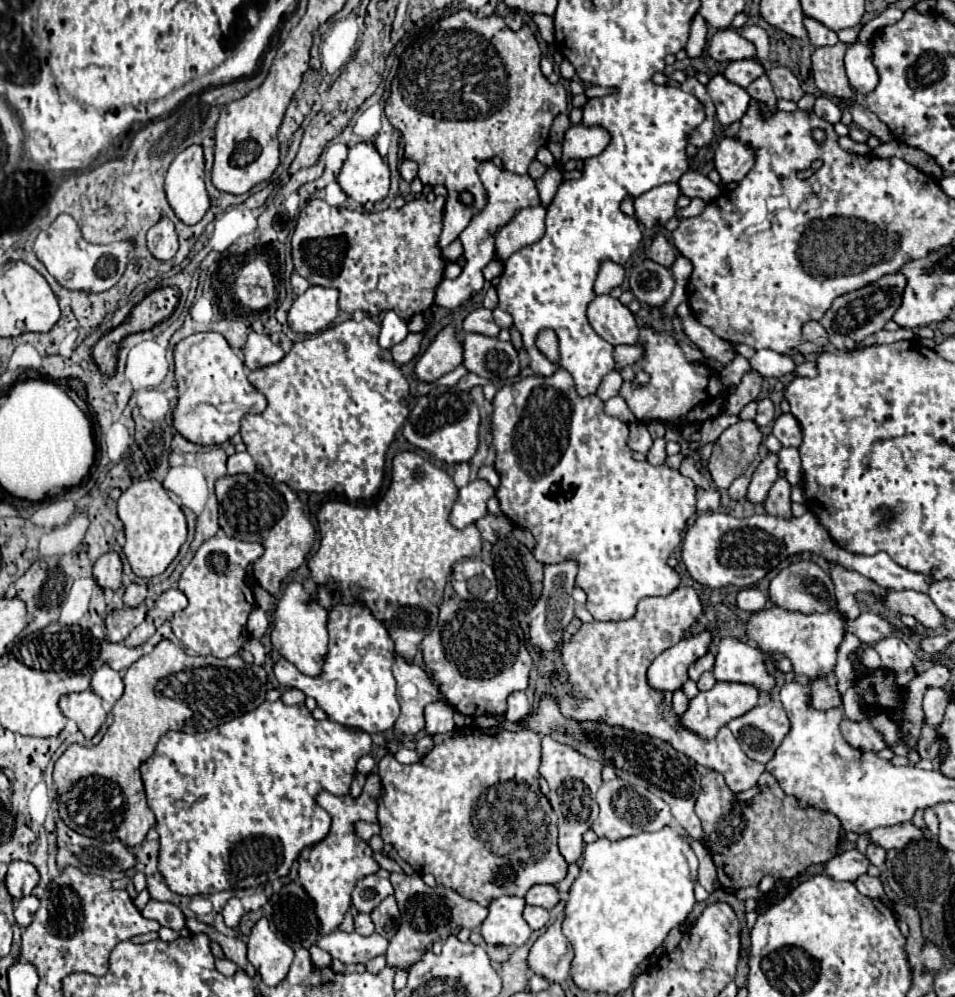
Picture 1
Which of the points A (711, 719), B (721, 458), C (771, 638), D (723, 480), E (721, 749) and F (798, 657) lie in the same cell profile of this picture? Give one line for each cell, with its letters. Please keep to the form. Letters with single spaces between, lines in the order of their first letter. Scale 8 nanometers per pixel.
A
B D
C F
E

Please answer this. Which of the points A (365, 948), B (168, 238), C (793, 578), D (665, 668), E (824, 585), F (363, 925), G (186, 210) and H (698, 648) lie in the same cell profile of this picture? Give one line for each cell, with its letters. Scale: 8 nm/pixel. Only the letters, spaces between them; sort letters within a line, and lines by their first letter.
A
B
C E
D H
F
G

